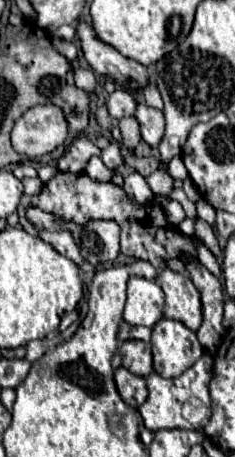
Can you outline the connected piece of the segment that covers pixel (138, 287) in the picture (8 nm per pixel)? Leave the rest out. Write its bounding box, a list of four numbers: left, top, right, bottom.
[124,277,162,327]

